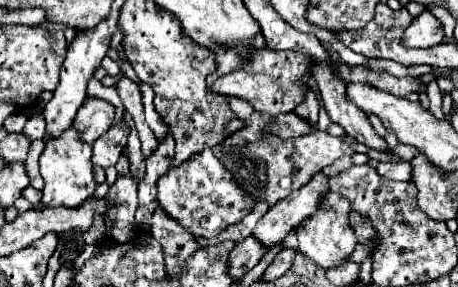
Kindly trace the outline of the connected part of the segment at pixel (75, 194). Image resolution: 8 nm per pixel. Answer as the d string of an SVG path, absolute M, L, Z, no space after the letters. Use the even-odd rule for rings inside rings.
M72 127L66 129L58 139L46 141L46 149L40 155L40 175L46 181L44 195L42 195L42 205L44 207L80 207L86 199L92 197L96 189L96 181L92 175L92 147L80 141L78 131Z

